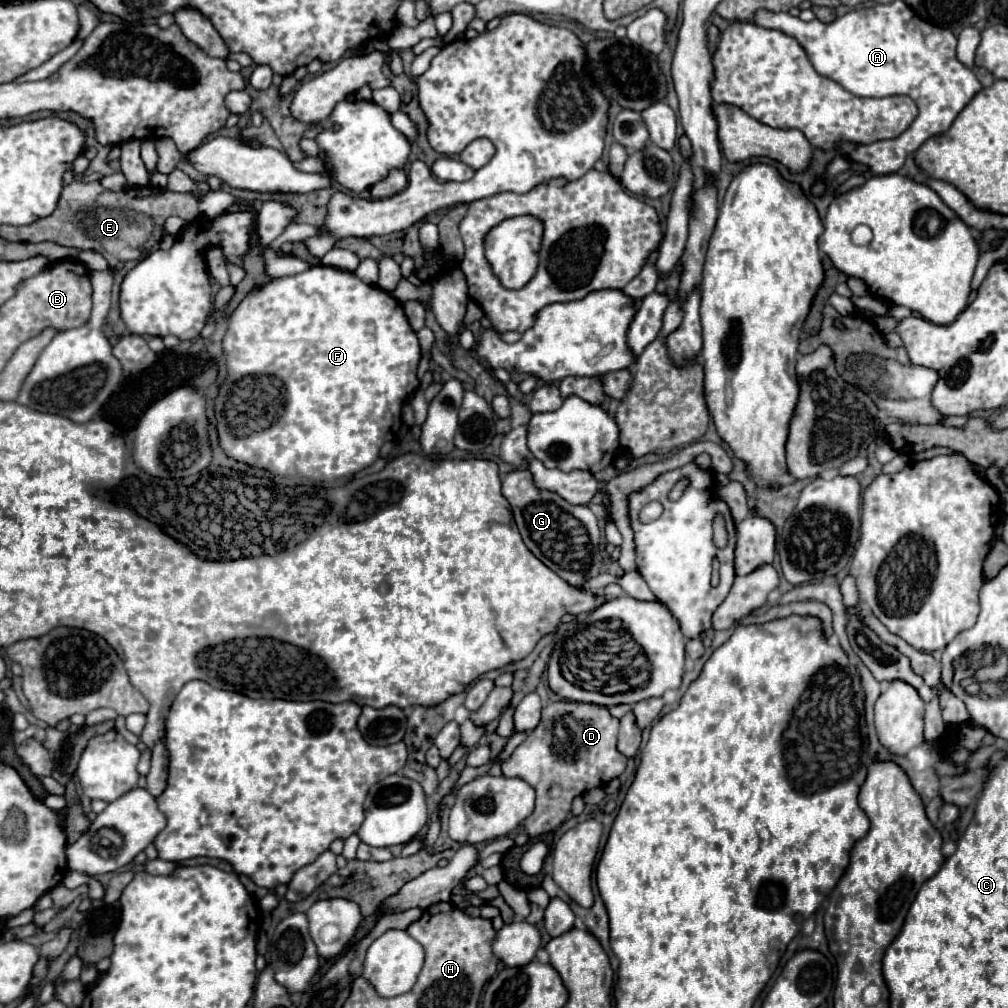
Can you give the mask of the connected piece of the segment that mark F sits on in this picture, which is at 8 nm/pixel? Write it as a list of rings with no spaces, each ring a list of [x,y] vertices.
[[[311,266],[309,270],[293,276],[283,276],[275,278],[259,290],[249,292],[233,316],[229,318],[227,334],[223,338],[223,352],[225,352],[225,362],[227,362],[227,378],[219,386],[219,394],[215,398],[215,418],[217,418],[217,436],[219,436],[219,446],[223,452],[237,460],[243,462],[251,468],[261,468],[269,470],[273,474],[281,476],[301,476],[301,478],[311,478],[311,480],[321,480],[321,482],[331,482],[337,478],[345,478],[349,474],[355,474],[367,466],[371,466],[377,456],[379,448],[383,442],[393,440],[393,432],[397,432],[401,424],[401,408],[405,400],[419,388],[419,378],[417,378],[417,366],[421,360],[421,348],[417,334],[411,330],[407,316],[403,312],[403,306],[397,298],[393,298],[389,292],[381,290],[379,286],[371,286],[361,282],[353,272],[349,270],[339,270],[331,266]]]

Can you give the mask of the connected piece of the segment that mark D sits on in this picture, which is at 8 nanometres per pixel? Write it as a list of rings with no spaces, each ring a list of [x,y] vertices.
[[[551,702],[543,708],[541,722],[529,732],[529,738],[503,762],[503,774],[521,778],[537,792],[533,814],[525,820],[521,844],[545,832],[553,832],[569,814],[575,796],[593,788],[603,788],[617,778],[627,758],[617,750],[619,720],[609,714],[607,706],[585,702]]]

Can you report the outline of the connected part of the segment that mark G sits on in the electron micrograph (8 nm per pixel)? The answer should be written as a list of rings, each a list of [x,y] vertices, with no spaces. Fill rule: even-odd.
[[[513,470],[505,476],[503,496],[507,498],[521,538],[531,554],[535,554],[547,568],[561,576],[571,586],[597,576],[603,568],[603,554],[599,552],[599,526],[597,518],[587,506],[575,506],[559,494],[539,490],[533,484],[529,470]]]

